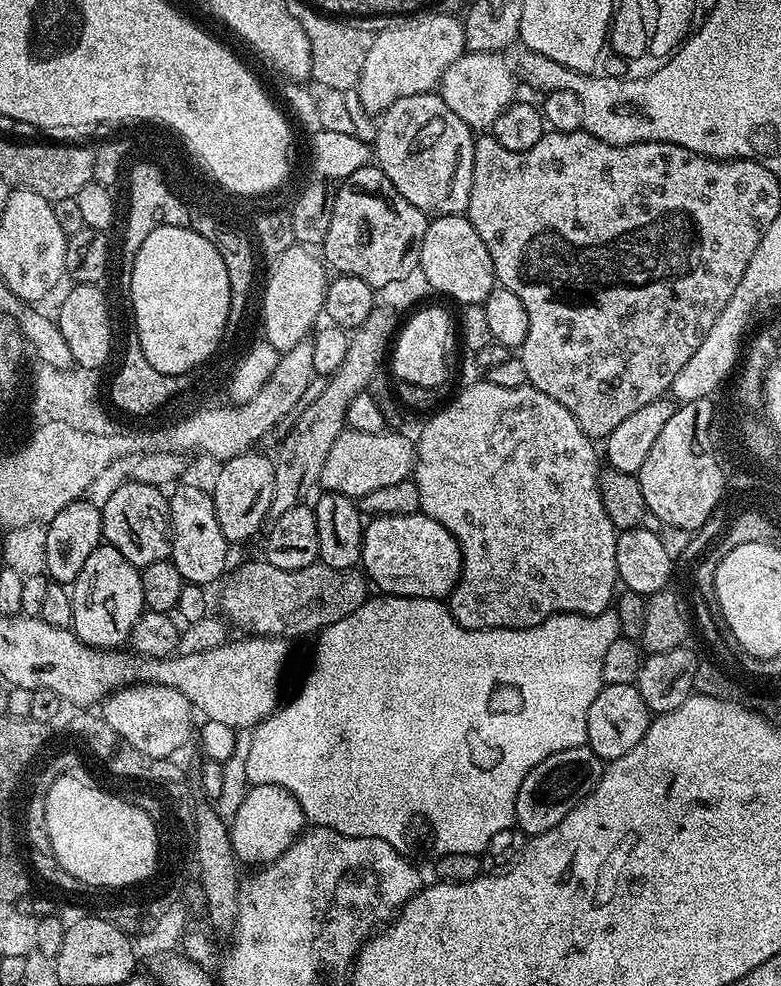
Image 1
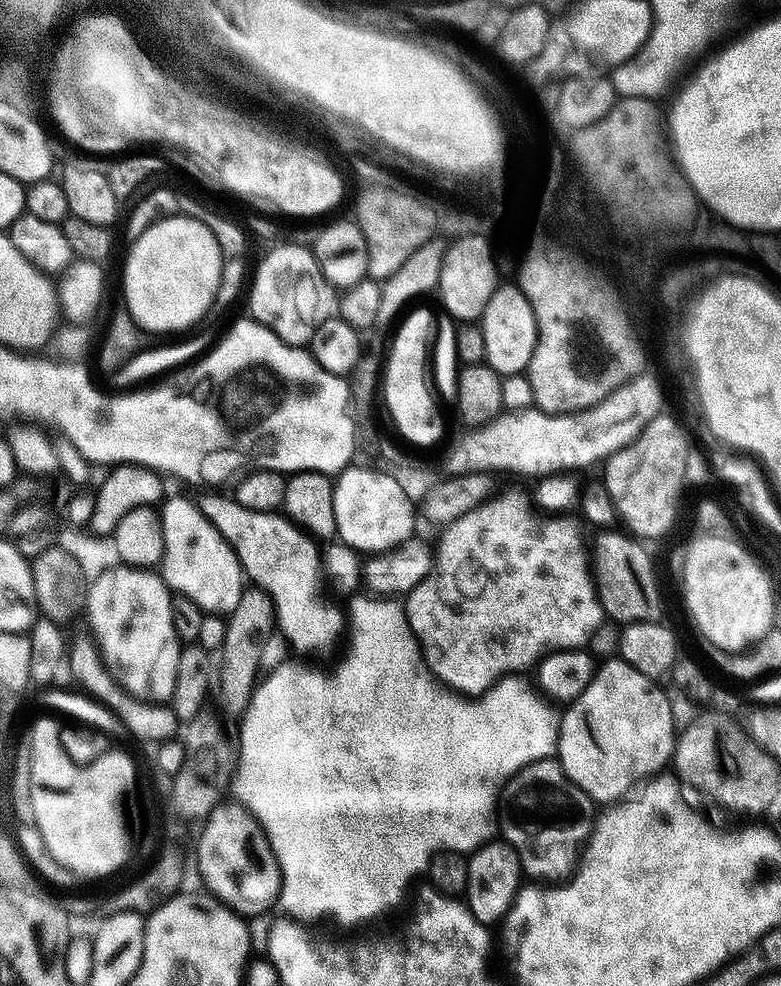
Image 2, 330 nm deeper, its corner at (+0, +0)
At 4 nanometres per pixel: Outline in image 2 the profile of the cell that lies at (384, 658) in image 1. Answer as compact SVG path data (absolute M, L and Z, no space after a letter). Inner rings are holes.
M356 594L347 601L346 640L348 649L336 664L333 672L323 672L308 664L280 664L268 677L257 683L248 709L242 713L244 725L238 736L238 763L231 791L235 799L256 815L256 820L268 834L268 841L280 867L279 907L284 907L289 917L302 922L312 922L318 916L337 916L344 924L360 924L372 920L400 904L416 875L427 873L428 864L438 852L471 854L495 835L498 820L498 803L504 785L528 764L547 760L557 751L560 742L561 713L551 708L549 701L535 687L524 681L525 677L513 674L498 680L494 687L481 696L469 698L442 684L424 661L419 640L412 632L404 613L404 605L396 598L373 598Z

